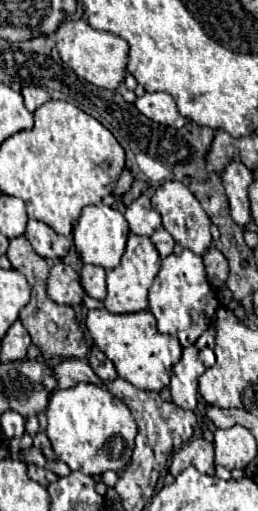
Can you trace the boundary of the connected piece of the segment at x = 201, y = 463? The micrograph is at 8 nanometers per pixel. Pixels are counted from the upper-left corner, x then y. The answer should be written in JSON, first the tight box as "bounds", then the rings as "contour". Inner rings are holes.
{"bounds":[169,439,215,477],"contour":[[[191,439],[189,443],[185,443],[172,458],[169,473],[173,477],[177,477],[185,467],[195,465],[201,473],[213,475],[215,473],[215,465],[213,465],[213,443],[201,439]]]}

